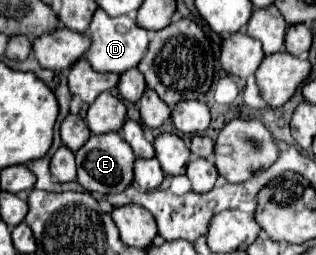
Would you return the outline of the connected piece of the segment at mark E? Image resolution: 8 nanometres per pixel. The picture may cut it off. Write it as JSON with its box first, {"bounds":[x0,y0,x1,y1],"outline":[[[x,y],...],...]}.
{"bounds":[76,132,136,194],"outline":[[[108,132],[100,136],[90,136],[90,140],[76,152],[76,166],[78,166],[78,184],[88,192],[98,194],[120,194],[124,192],[132,180],[132,164],[136,162],[136,156],[128,142],[122,140],[118,132]]]}

